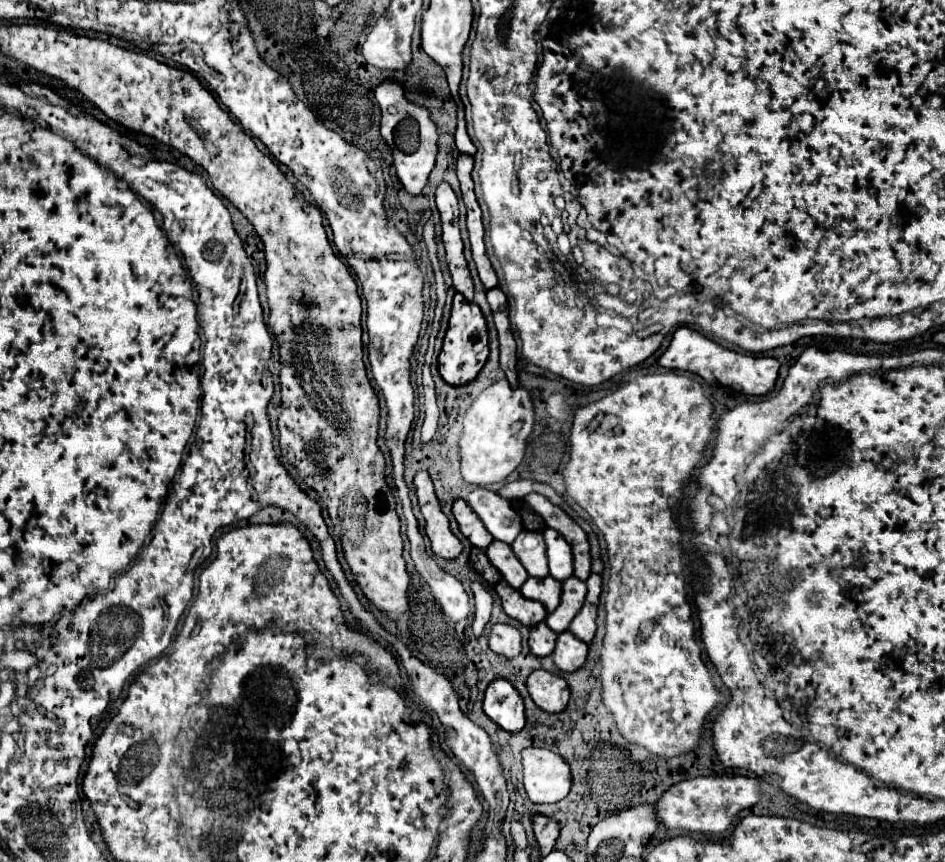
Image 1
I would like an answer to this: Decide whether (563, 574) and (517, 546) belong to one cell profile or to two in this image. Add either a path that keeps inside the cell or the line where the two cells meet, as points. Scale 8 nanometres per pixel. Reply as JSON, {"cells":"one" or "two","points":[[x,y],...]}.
{"cells":"two","points":[[541,532],[547,547],[547,566],[549,569],[549,574]]}

